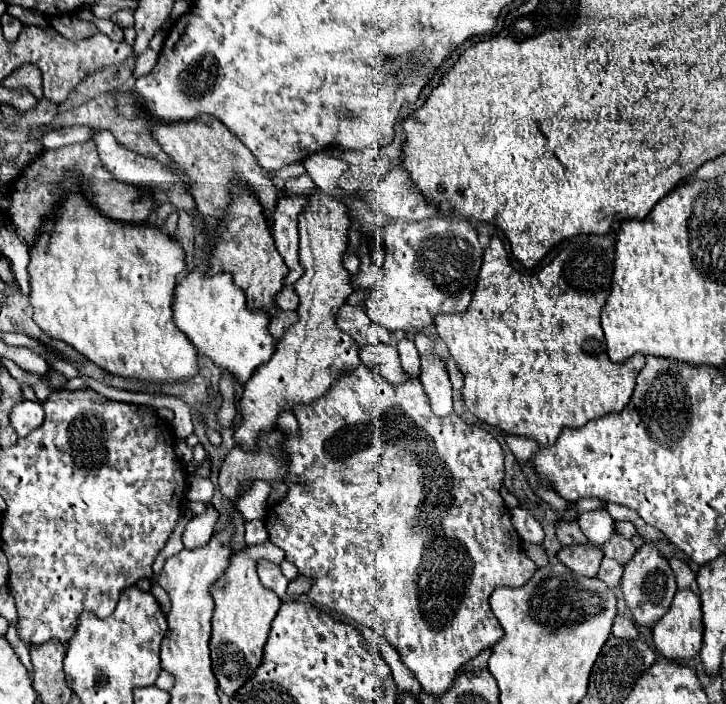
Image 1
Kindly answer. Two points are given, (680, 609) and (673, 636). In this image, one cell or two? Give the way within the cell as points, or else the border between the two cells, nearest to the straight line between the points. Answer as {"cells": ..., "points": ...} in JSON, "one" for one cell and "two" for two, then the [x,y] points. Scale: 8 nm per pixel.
{"cells":"one","points":[[682,624]]}

